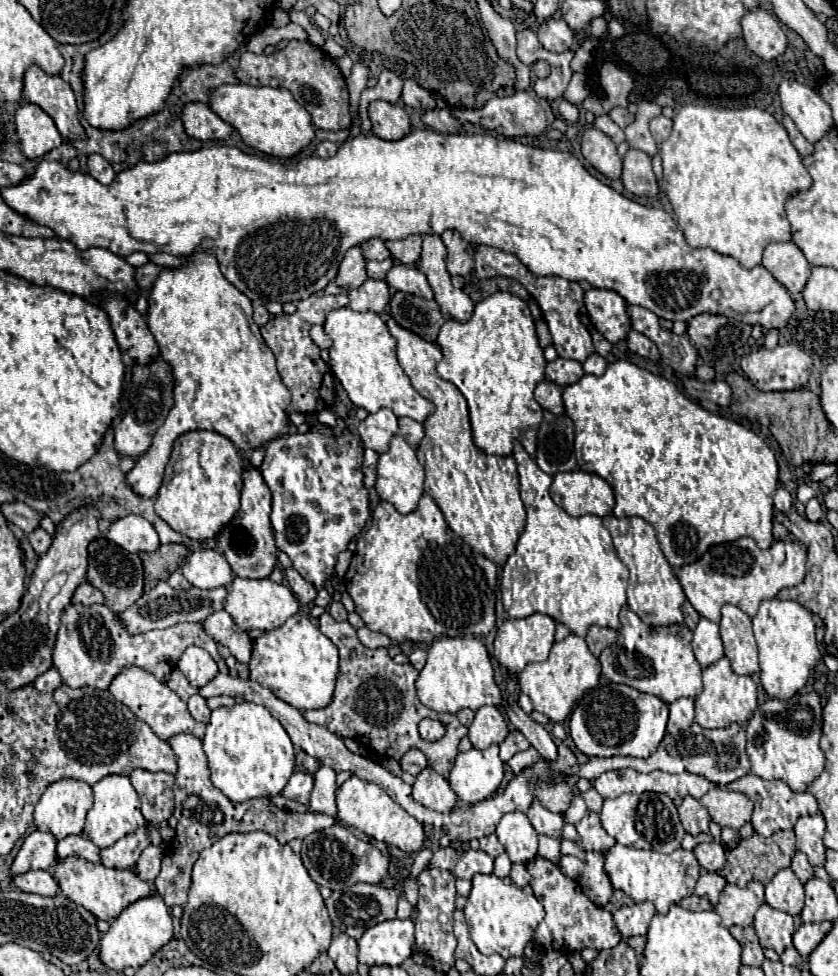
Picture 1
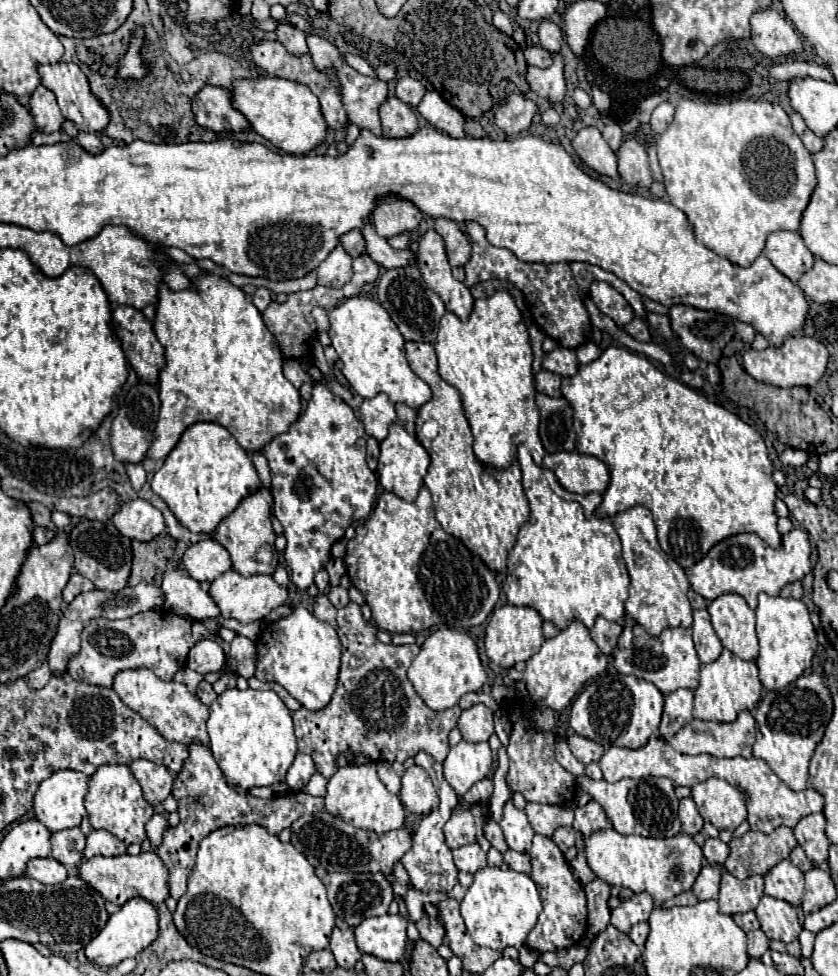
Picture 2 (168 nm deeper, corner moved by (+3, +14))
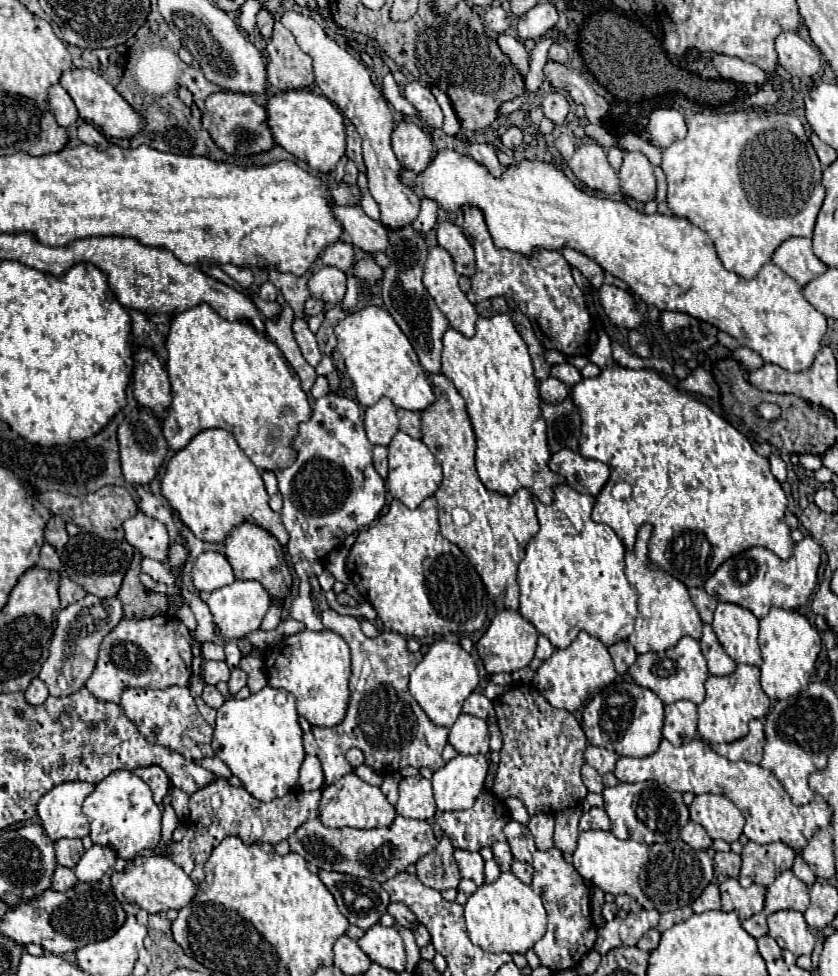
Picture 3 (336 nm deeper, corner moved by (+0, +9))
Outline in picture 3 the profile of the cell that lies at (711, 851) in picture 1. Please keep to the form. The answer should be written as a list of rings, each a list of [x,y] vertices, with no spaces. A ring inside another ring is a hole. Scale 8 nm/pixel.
[[[716,852],[714,870],[716,870],[716,874],[736,878],[740,872],[740,856],[734,852]]]

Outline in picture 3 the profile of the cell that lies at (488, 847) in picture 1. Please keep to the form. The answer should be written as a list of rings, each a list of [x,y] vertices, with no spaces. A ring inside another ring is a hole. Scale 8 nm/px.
[[[496,842],[496,844],[492,846],[492,852],[494,852],[494,858],[498,860],[500,868],[502,868],[504,872],[508,872],[508,870],[510,870],[510,862],[512,862],[512,852],[510,852],[508,842]]]

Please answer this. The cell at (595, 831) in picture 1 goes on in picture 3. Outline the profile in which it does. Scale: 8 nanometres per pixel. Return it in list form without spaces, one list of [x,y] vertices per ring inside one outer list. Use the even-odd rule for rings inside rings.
[[[590,808],[586,814],[580,818],[580,830],[610,830],[610,818],[604,808]]]

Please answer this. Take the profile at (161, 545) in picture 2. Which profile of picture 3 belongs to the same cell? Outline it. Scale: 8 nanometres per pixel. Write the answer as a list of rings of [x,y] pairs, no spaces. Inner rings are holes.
[[[136,550],[134,552],[134,560],[124,576],[122,588],[118,592],[118,598],[124,602],[124,616],[156,616],[156,614],[166,614],[168,612],[168,596],[160,594],[160,592],[152,592],[148,590],[142,582],[140,582],[140,562],[142,562],[142,554]]]

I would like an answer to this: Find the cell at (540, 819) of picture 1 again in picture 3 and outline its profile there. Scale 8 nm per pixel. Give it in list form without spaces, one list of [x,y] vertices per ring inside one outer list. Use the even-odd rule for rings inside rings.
[[[534,814],[528,822],[528,828],[536,840],[538,850],[550,850],[552,848],[554,818],[550,814]]]

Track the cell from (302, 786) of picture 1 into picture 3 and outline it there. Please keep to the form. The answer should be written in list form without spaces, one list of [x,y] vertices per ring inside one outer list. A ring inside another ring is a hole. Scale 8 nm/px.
[[[306,756],[300,768],[300,778],[298,778],[298,786],[304,792],[310,790],[318,790],[320,786],[324,786],[324,774],[322,774],[322,766],[320,760],[316,756]]]

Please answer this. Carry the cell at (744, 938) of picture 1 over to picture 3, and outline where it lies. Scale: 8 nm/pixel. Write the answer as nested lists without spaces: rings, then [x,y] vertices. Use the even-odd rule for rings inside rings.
[[[760,912],[760,914],[754,914],[752,918],[746,918],[742,920],[742,928],[754,936],[754,938],[760,938],[764,934],[768,934],[768,926],[766,926],[766,914]]]

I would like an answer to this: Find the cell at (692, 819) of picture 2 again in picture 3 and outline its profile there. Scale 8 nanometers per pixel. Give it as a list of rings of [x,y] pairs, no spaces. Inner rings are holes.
[[[688,820],[688,824],[682,828],[680,838],[682,838],[690,848],[694,848],[694,850],[706,850],[706,848],[710,848],[710,844],[712,844],[712,840],[710,840],[710,836],[706,834],[706,830],[704,830],[700,824],[692,822],[692,820]]]

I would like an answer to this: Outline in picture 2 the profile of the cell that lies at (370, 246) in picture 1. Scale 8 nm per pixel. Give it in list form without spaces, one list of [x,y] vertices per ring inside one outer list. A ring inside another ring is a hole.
[[[353,229],[353,231],[345,233],[345,235],[341,235],[341,237],[339,237],[339,245],[341,245],[351,257],[357,257],[357,255],[361,255],[361,253],[365,251],[365,239],[363,239],[363,235],[361,235],[359,229]]]

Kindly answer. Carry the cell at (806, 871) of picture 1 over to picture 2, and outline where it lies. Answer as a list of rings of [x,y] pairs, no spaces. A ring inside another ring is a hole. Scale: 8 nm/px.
[[[795,847],[789,859],[791,859],[791,863],[793,863],[797,869],[801,869],[803,873],[805,873],[805,871],[811,871],[811,869],[813,869],[813,863],[807,859],[807,855],[805,855],[805,851],[803,851],[801,847]]]

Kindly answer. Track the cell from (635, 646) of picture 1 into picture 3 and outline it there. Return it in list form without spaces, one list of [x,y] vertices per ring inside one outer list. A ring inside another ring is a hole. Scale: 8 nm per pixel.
[[[684,636],[670,650],[640,654],[630,666],[628,674],[636,684],[652,690],[664,704],[672,704],[678,700],[692,700],[694,704],[700,704],[704,700],[704,682],[708,678],[706,658],[700,652],[700,642],[690,636]]]

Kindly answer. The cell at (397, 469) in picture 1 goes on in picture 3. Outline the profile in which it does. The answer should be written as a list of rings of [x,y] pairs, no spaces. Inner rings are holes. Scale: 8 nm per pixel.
[[[398,432],[390,446],[388,446],[388,478],[386,478],[386,486],[390,490],[390,494],[394,498],[398,498],[404,506],[408,506],[410,510],[414,510],[424,498],[432,496],[438,488],[438,484],[442,482],[442,468],[436,462],[434,454],[426,448],[426,444],[422,440],[414,440],[404,432]]]

